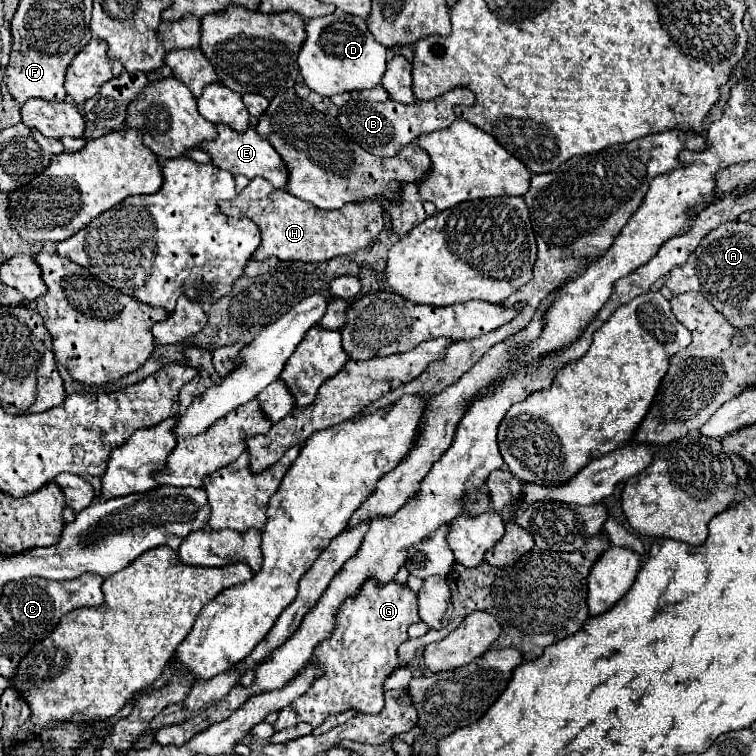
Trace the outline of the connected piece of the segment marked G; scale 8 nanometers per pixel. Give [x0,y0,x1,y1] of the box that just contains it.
[276,581,418,729]

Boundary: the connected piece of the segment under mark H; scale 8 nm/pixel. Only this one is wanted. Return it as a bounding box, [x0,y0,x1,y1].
[232,177,384,263]

